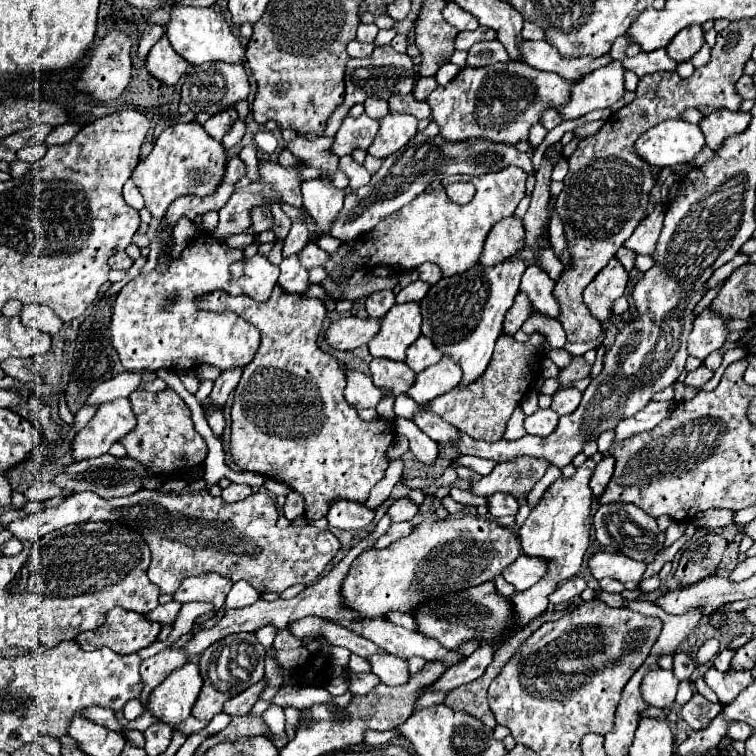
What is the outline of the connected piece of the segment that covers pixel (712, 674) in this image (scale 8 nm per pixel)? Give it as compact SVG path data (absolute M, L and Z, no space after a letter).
M709 668L703 678L723 704L731 704L731 700L735 700L735 696L753 682L751 672L721 672L717 668Z

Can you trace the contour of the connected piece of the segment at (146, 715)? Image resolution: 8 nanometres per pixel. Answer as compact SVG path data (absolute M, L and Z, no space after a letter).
M123 710L114 711L117 718L119 718L119 722L121 722L121 726L124 729L138 729L140 731L145 731L149 726L153 725L156 722L161 722L159 719L155 718L150 711L145 710L144 713L135 720L129 722L123 714Z

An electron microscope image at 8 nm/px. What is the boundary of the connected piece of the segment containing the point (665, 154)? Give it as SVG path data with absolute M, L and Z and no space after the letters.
M667 120L657 124L635 142L639 156L659 168L693 162L703 148L703 132L699 132L697 124L689 124L685 120Z

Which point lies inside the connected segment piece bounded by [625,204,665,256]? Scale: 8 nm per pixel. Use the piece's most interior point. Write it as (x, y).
(643, 241)

